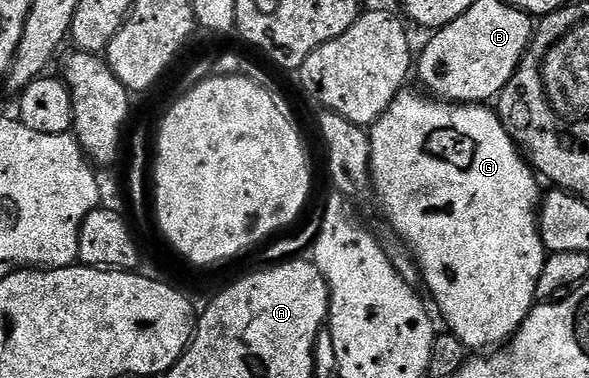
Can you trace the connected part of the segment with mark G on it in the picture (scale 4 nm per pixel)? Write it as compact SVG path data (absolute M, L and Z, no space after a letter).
M412 88L402 90L395 96L395 100L387 108L385 115L379 121L374 122L369 130L371 190L374 195L377 193L377 198L381 201L381 210L385 213L390 228L402 238L398 239L404 243L409 253L412 254L413 261L421 269L421 282L429 289L429 294L433 297L432 305L439 308L448 333L455 335L464 344L466 351L485 352L508 342L537 302L539 272L543 272L543 264L547 257L538 226L539 203L543 194L542 191L537 191L538 175L525 161L517 145L513 143L513 137L505 130L496 109L485 104L442 102L432 96L421 94L416 94Z

